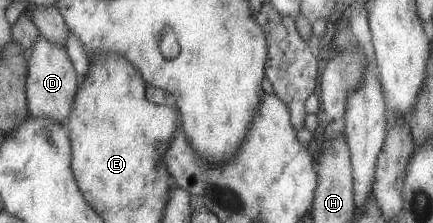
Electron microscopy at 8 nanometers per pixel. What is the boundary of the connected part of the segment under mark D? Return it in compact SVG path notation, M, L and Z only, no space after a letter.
M39 36L31 46L31 50L26 51L25 56L27 69L25 94L29 116L33 118L47 116L64 125L71 114L77 92L77 74L65 53L65 47Z

